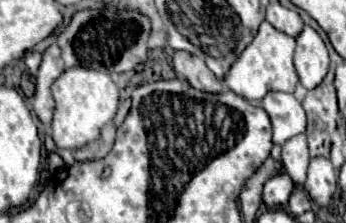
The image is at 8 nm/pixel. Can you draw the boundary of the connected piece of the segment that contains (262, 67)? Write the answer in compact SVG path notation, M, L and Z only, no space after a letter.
M263 21L259 27L259 33L245 47L245 51L237 57L237 61L231 65L223 83L231 91L235 91L237 95L241 95L249 101L261 101L269 91L293 93L299 83L295 67L293 67L293 53L295 53L295 39L277 31L267 21Z

